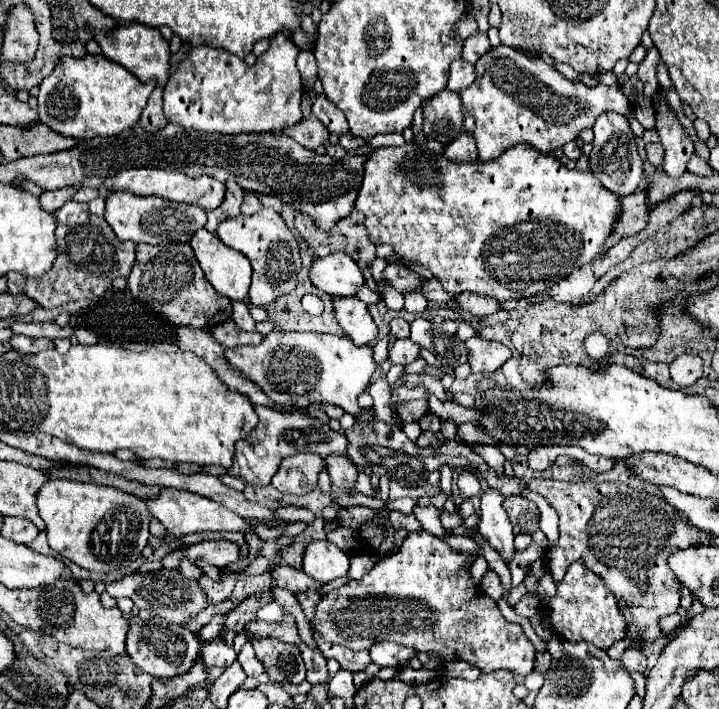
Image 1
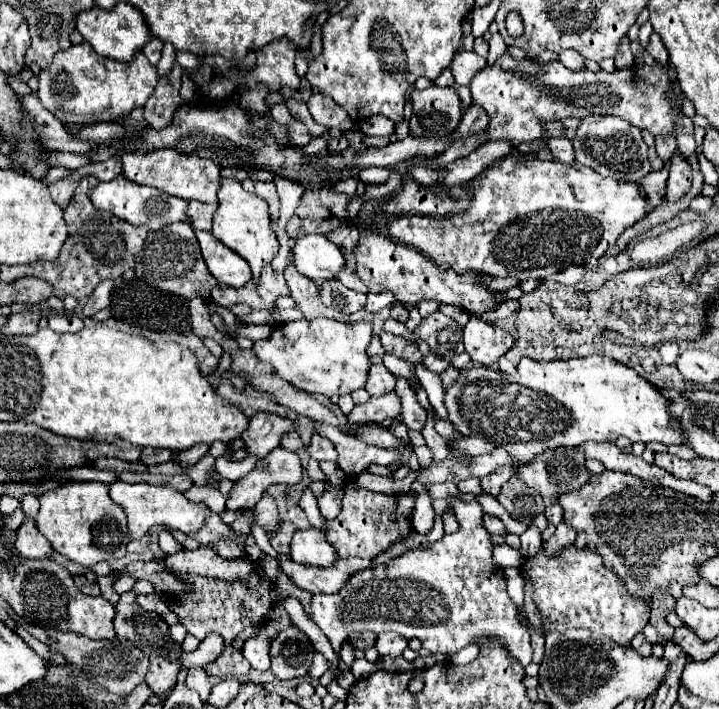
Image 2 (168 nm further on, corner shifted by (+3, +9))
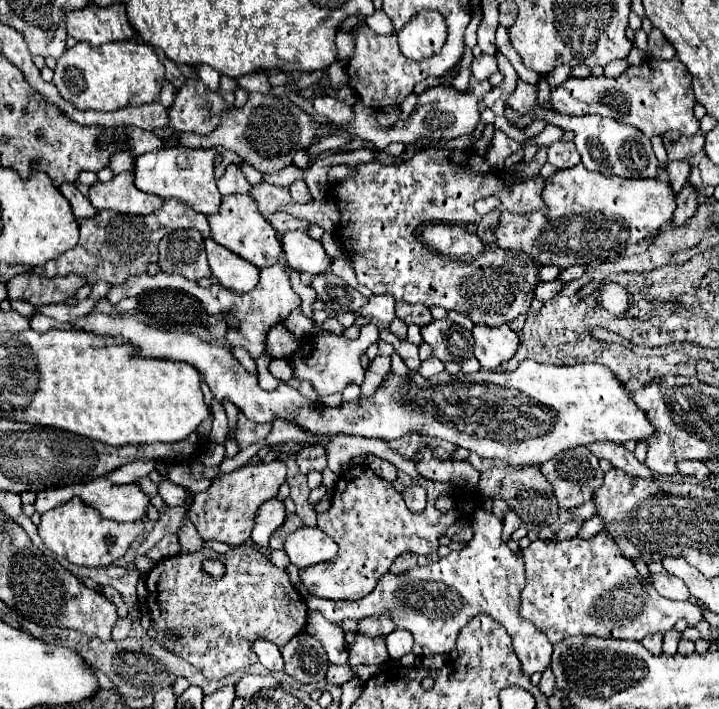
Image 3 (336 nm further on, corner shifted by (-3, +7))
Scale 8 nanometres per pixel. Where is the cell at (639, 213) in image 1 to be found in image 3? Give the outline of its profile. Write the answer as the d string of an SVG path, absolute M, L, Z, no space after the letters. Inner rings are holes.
M672 161L668 163L668 179L670 179L670 187L674 193L682 191L682 187L686 185L688 181L688 175L690 175L690 163L688 161Z

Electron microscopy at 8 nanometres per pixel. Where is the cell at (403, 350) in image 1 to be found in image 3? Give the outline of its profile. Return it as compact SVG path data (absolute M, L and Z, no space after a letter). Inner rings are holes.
M382 331L380 333L380 337L384 339L384 341L390 341L392 345L394 345L394 349L396 349L396 353L404 359L404 363L410 367L410 369L418 369L420 367L420 357L418 357L418 345L414 345L414 343L410 343L410 341L402 341L402 339L398 339L398 337L394 337L390 331Z

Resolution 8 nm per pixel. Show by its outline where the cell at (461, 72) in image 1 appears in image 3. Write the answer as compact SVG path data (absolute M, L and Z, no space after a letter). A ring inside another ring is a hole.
M480 55L480 57L476 57L474 61L472 61L472 67L470 67L470 71L472 71L472 77L476 79L476 81L484 81L484 79L488 79L494 71L496 71L498 67L496 67L496 57L492 57L492 55Z

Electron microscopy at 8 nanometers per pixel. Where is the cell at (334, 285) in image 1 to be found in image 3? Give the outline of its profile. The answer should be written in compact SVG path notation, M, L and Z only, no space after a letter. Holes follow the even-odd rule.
M290 231L282 235L282 249L288 267L300 273L320 275L326 273L332 265L332 259L326 255L320 241L312 239L306 231Z

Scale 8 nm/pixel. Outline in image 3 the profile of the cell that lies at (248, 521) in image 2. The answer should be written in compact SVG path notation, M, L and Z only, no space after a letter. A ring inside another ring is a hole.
M276 497L266 501L254 519L254 529L252 529L252 541L258 545L268 545L268 537L284 523L286 513L284 513L284 503L278 501Z

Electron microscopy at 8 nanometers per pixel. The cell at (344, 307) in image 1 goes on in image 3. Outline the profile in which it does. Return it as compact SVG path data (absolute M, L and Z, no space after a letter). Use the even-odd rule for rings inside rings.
M334 273L316 275L312 281L312 289L336 313L356 313L362 305L368 303L368 299L364 295L360 295L352 287L344 285L344 281L340 277L336 277Z

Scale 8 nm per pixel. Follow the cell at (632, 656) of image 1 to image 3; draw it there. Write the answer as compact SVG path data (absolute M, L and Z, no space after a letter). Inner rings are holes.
M648 635L648 637L644 637L642 639L642 645L650 651L650 653L654 653L654 655L660 655L662 653L662 639L664 639L664 635Z

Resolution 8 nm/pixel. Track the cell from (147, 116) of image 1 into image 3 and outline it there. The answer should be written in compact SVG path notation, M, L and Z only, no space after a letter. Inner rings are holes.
M188 77L176 91L174 103L168 109L168 129L178 133L194 131L198 135L208 135L216 129L224 109L230 109L230 105L218 93L212 93L204 83L200 93L198 79Z

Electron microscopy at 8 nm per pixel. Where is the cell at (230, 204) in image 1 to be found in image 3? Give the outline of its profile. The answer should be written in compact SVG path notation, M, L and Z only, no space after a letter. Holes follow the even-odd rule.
M166 199L164 205L146 217L134 215L118 215L114 211L98 211L90 219L78 219L80 225L80 241L74 249L64 253L60 259L50 265L32 269L38 275L56 277L56 275L80 275L86 277L86 285L94 285L98 281L106 281L110 285L118 285L132 275L146 273L150 263L156 263L158 241L176 229L198 229L202 237L210 235L210 225L206 215L194 211L180 199Z

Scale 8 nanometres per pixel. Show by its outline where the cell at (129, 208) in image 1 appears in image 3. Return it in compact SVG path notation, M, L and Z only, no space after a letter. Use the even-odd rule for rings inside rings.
M124 171L108 183L94 183L88 199L96 209L112 209L128 215L148 215L164 205L162 197L136 189L132 171Z

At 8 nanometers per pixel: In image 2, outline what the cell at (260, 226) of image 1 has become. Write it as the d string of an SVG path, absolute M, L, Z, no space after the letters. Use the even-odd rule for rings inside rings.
M222 177L220 189L218 189L218 209L214 213L214 227L212 235L222 241L226 247L230 247L234 253L244 257L252 269L252 279L260 279L260 269L268 265L274 255L278 253L278 239L270 227L270 215L268 215L268 203L258 197L256 193L248 193L242 189L240 181L234 177Z

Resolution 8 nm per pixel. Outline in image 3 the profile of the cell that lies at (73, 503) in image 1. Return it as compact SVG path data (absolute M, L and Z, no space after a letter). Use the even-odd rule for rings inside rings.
M74 497L52 511L42 513L38 523L38 535L42 543L60 557L66 557L78 567L108 567L124 557L130 543L144 533L144 523L120 523L106 519L92 505L84 503L80 497Z

